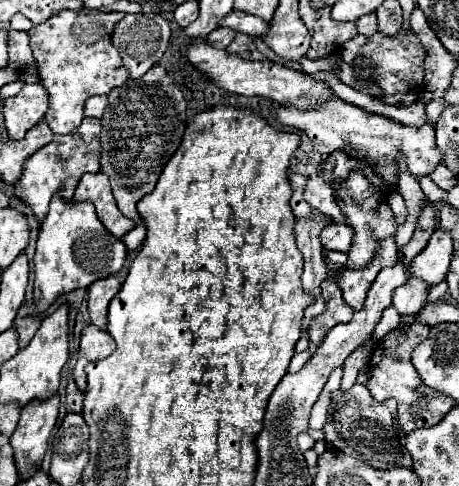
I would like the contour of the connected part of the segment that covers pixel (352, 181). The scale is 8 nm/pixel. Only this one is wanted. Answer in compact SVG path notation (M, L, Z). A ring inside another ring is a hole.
M352 172L350 178L342 184L342 188L338 190L336 196L338 206L342 208L342 212L348 218L348 226L354 228L354 244L352 250L348 254L348 264L346 268L354 268L354 270L362 270L366 268L366 264L370 264L370 260L378 254L378 244L386 238L392 236L398 228L394 214L386 202L386 196L382 192L378 192L376 188L372 188L372 184L366 180L366 176L362 172Z

